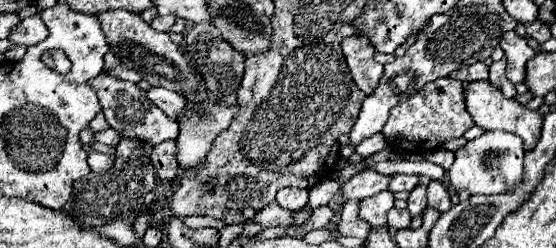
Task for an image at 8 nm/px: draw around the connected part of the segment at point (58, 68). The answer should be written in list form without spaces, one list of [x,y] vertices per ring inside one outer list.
[[[61,50],[48,51],[44,53],[44,63],[60,74],[66,74],[71,68],[71,62]]]

